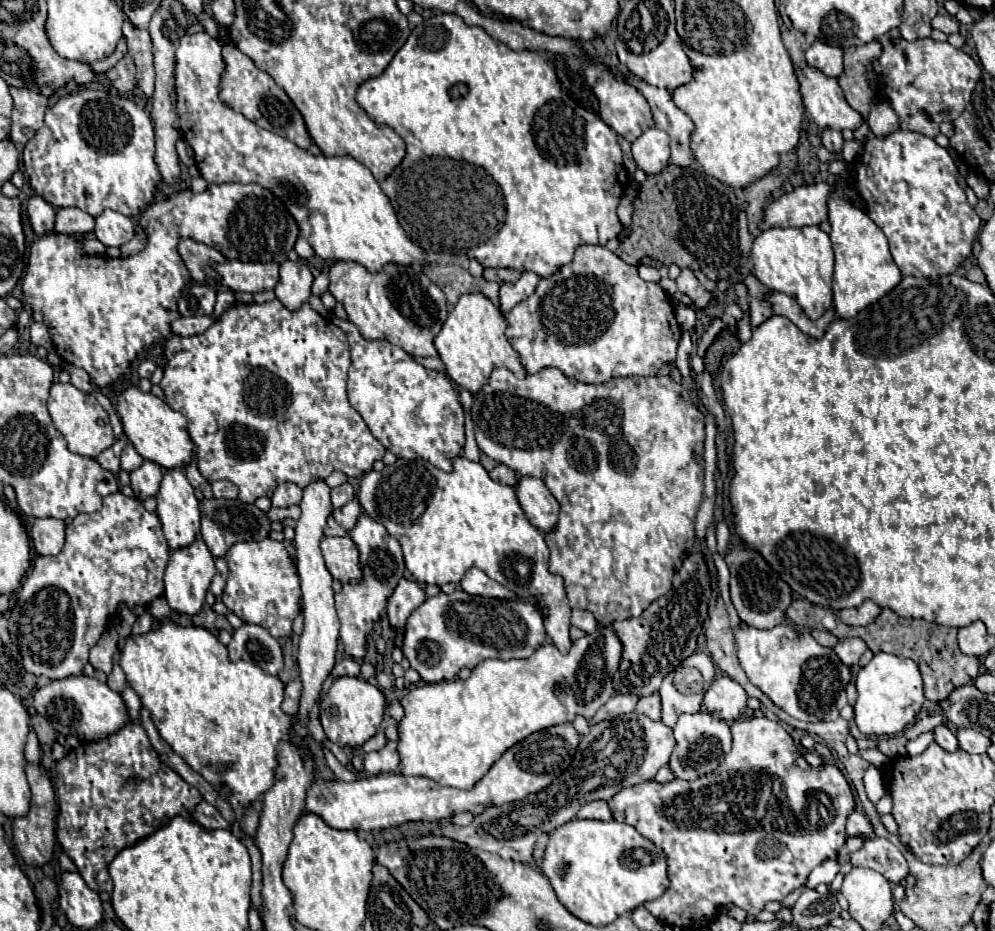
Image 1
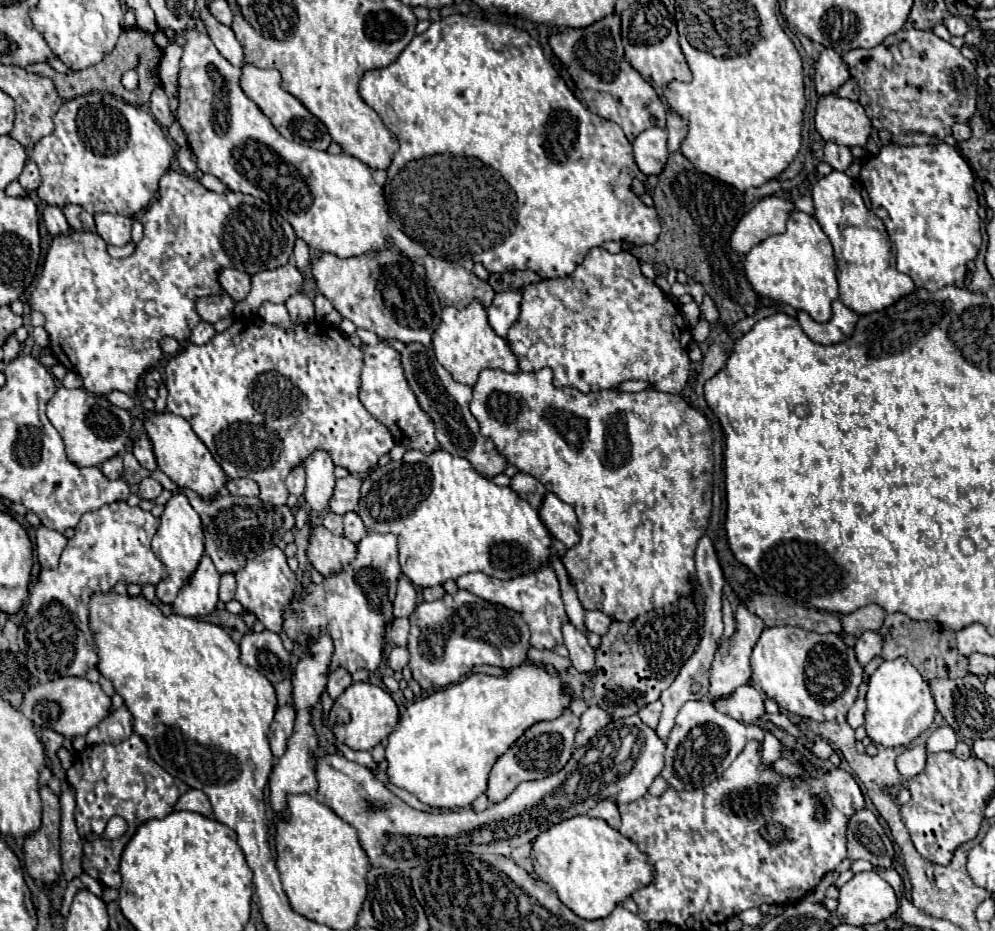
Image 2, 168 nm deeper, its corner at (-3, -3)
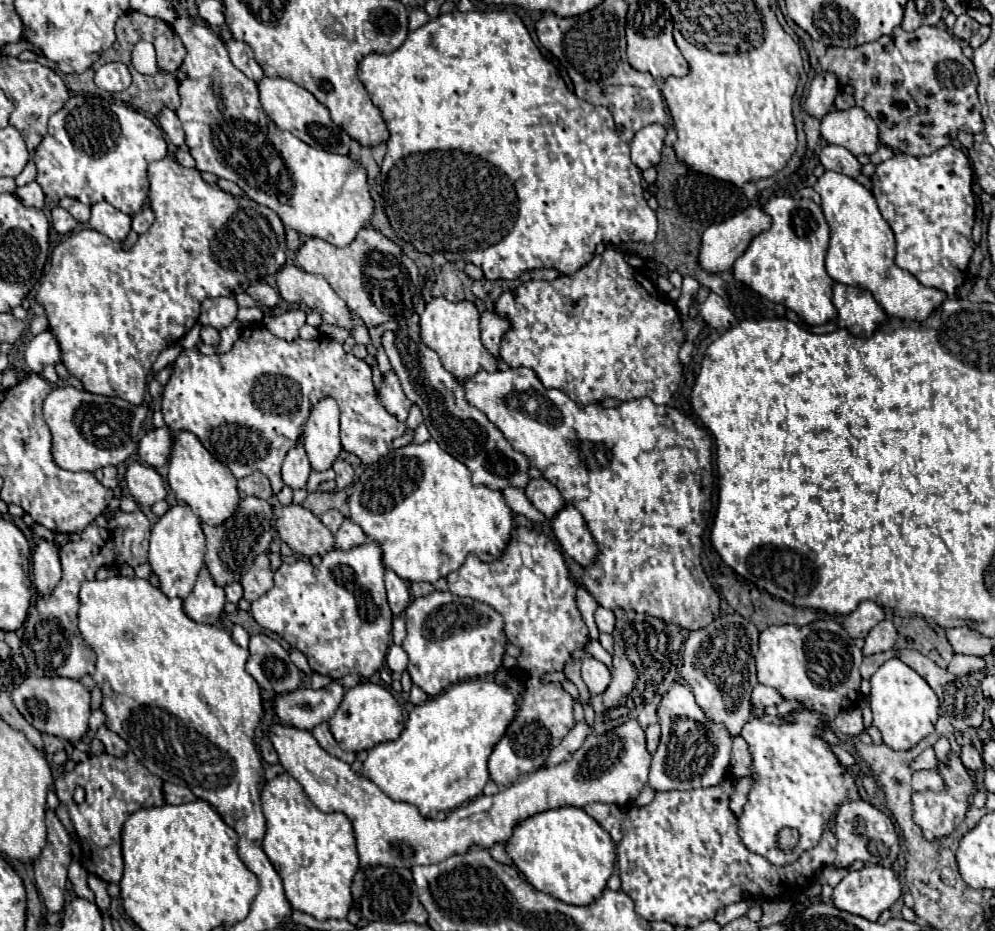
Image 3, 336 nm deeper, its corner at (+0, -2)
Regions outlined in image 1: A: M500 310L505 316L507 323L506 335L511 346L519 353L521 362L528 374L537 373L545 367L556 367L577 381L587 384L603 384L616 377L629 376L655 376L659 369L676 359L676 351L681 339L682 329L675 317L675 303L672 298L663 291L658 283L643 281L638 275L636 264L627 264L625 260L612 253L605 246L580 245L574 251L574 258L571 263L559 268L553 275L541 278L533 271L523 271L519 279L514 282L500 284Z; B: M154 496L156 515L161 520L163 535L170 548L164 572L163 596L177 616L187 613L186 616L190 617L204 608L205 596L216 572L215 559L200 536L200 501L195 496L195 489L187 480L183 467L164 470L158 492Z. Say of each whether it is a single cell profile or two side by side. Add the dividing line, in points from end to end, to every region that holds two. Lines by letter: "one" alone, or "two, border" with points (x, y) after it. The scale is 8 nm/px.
A: two, border (542, 278), (527, 298), (521, 300), (504, 314)
B: two, border (199, 536), (185, 546), (174, 547), (170, 550)

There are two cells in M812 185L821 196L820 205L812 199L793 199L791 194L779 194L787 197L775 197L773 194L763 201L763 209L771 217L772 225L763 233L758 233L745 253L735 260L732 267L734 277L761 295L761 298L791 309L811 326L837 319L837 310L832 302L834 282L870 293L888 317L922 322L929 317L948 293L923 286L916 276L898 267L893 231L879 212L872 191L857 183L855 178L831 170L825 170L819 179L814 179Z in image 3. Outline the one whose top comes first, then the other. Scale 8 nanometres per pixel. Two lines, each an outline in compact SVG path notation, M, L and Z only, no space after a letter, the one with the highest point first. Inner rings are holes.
M825 170L812 185L821 196L820 206L830 229L825 268L833 282L870 293L888 317L922 322L929 317L948 293L923 286L916 276L898 267L893 231L879 212L872 191L855 178L831 170Z
M779 194L787 197L775 197L763 201L763 209L772 219L772 225L763 233L754 237L745 253L735 260L732 273L739 282L743 282L761 298L786 306L797 313L808 325L823 325L837 319L837 310L833 306L834 282L825 268L830 229L820 205L812 199L793 199L791 194Z

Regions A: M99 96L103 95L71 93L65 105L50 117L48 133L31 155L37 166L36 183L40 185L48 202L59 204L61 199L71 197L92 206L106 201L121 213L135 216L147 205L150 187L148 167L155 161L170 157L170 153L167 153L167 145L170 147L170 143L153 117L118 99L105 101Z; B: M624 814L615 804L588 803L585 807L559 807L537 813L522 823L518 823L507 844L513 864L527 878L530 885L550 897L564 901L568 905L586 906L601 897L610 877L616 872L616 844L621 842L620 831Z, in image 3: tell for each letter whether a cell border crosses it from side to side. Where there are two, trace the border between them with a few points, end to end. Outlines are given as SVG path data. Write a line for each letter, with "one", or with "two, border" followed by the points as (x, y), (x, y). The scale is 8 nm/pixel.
A: one
B: two, border (581, 808), (600, 825), (616, 843)

